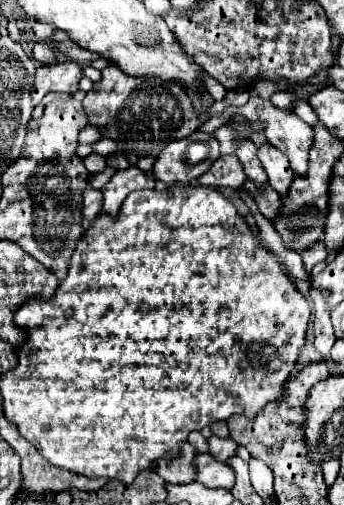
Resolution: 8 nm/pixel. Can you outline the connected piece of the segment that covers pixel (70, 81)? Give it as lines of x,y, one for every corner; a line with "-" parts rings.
63,61
57,65
41,65
35,73
35,87
33,87
33,105
39,105
43,95
49,91
59,91
73,95
79,91
79,79
83,77
83,69
75,61

